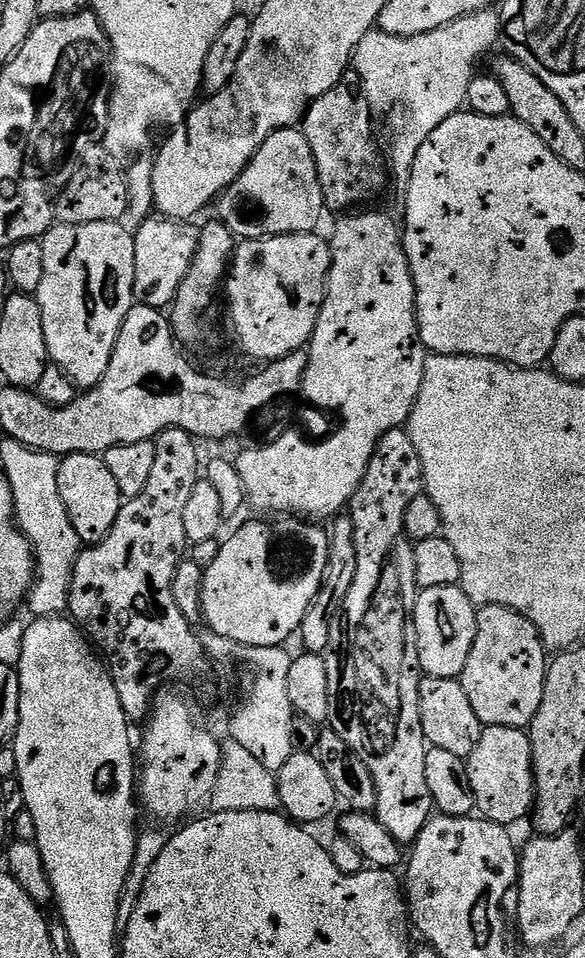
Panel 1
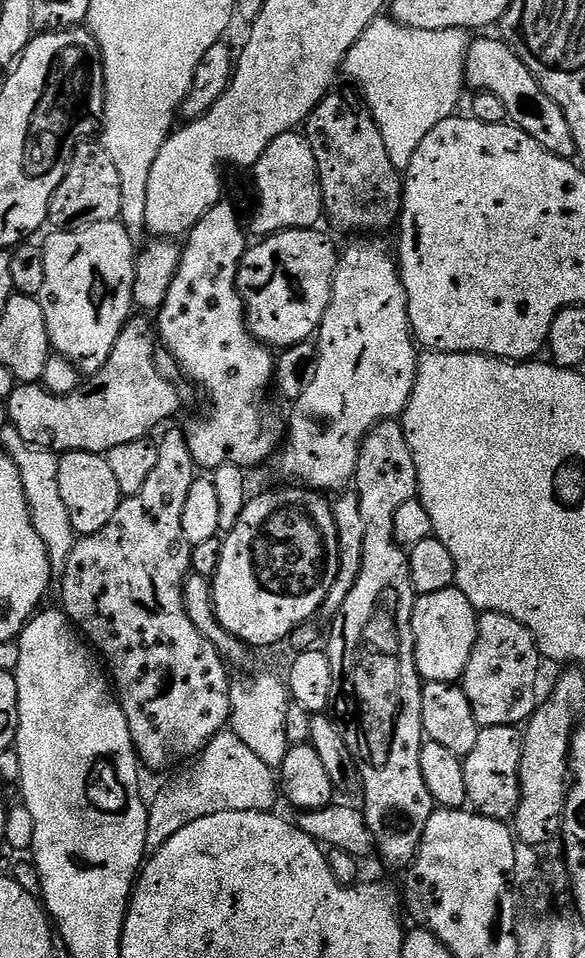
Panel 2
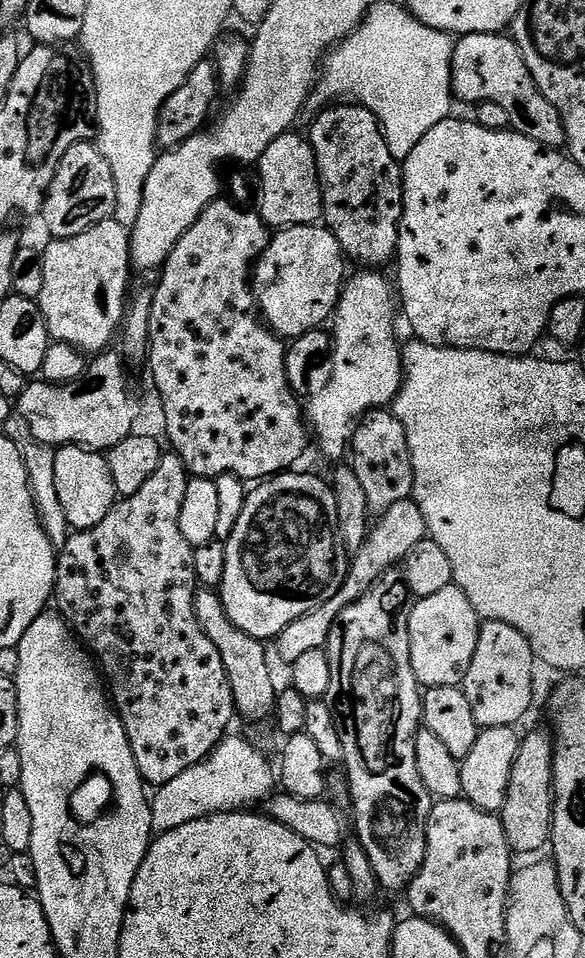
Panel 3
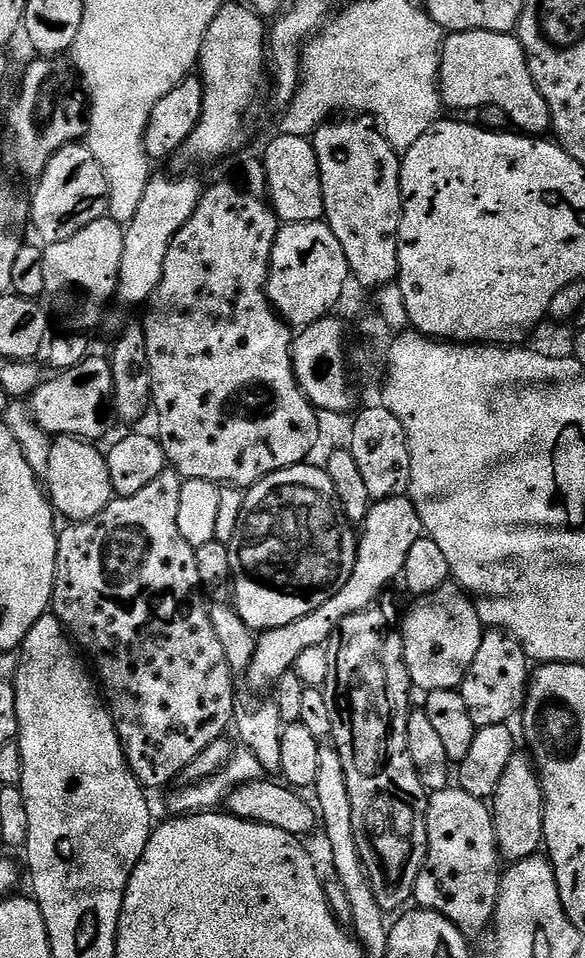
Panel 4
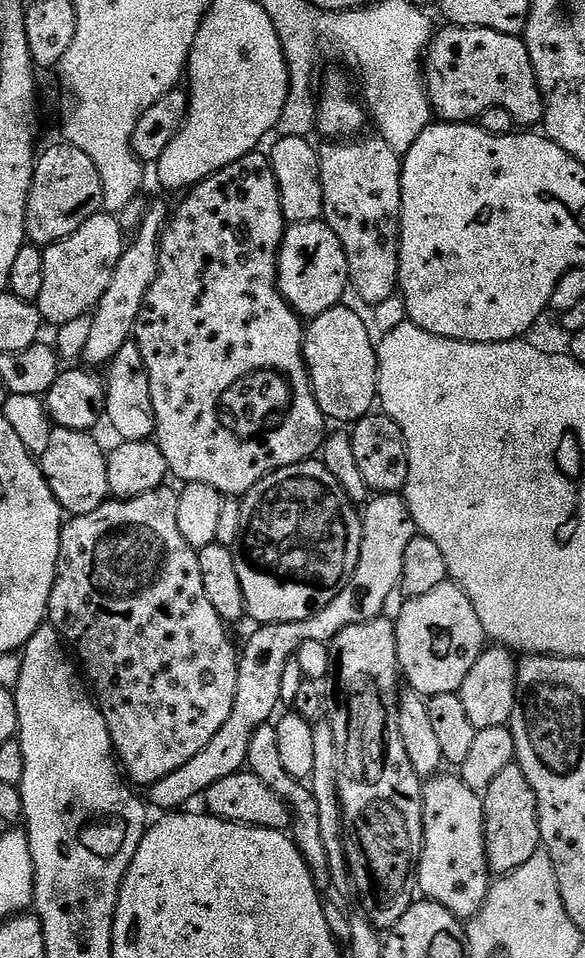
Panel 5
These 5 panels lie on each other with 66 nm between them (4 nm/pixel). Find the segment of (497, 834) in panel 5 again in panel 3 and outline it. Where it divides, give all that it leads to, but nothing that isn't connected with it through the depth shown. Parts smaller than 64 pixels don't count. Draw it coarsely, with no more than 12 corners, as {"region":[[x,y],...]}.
{"region":[[524,732],[498,813],[513,853],[552,839],[553,733]]}

